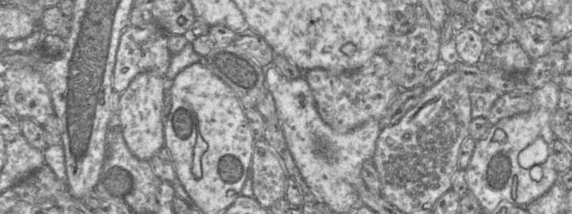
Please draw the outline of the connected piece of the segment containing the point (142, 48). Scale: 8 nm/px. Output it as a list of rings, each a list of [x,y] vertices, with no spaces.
[[[152,22],[146,27],[128,25],[122,32],[113,72],[113,89],[124,92],[131,81],[140,73],[152,71],[161,77],[166,77],[172,54],[168,48],[168,36],[158,24]]]

